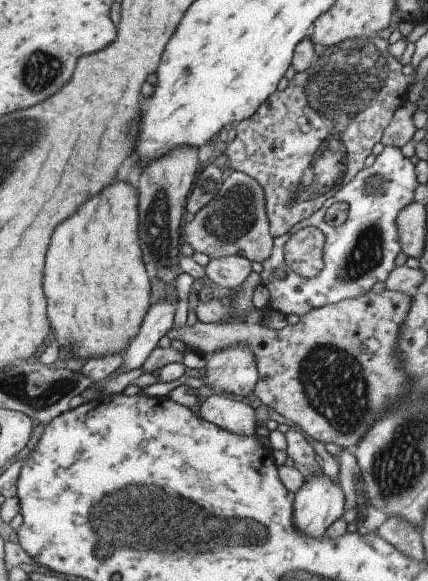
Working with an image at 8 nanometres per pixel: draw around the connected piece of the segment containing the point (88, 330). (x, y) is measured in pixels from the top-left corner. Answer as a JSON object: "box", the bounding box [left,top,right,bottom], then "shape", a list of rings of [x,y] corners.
{"box":[43,182,151,365],"shape":[[[119,182],[95,198],[87,200],[71,218],[63,220],[51,234],[47,248],[47,278],[43,278],[43,290],[47,290],[48,320],[53,338],[60,350],[70,354],[75,365],[97,357],[123,354],[130,340],[136,336],[150,307],[151,286],[147,271],[143,266],[142,254],[135,236],[137,210],[135,210],[135,190]]]}

